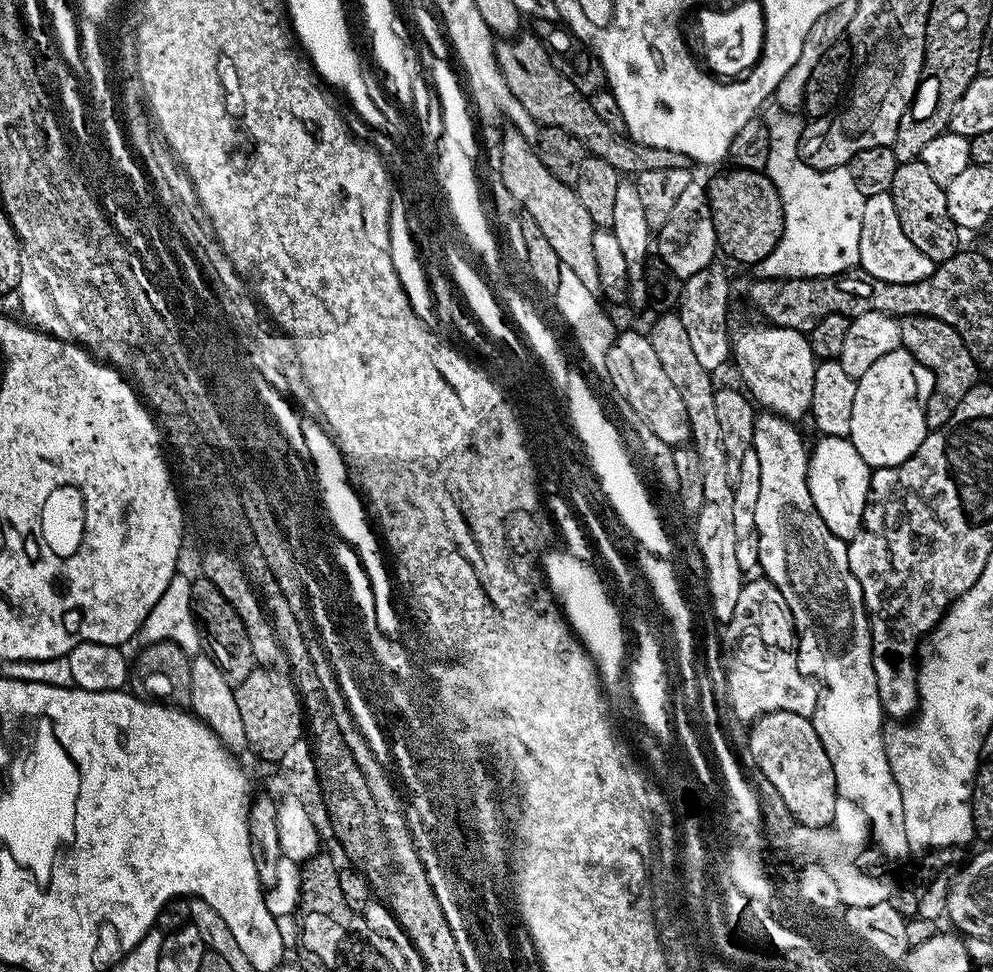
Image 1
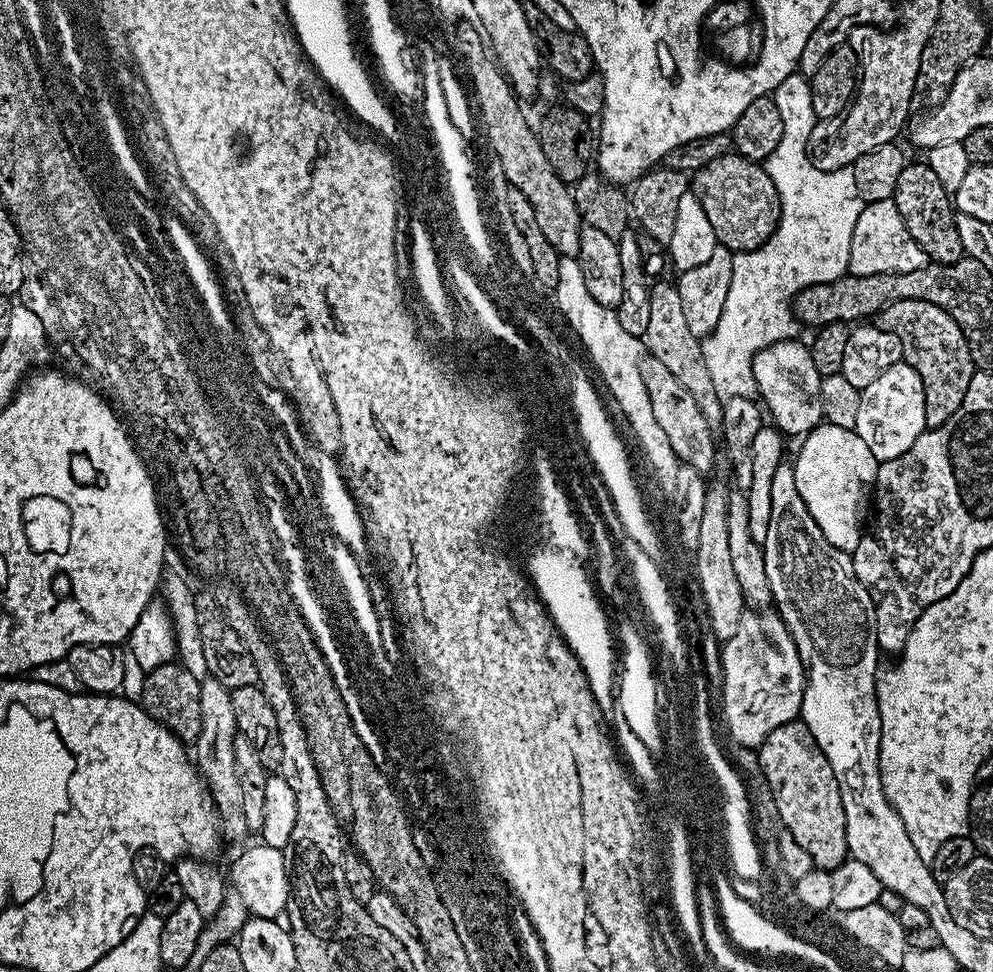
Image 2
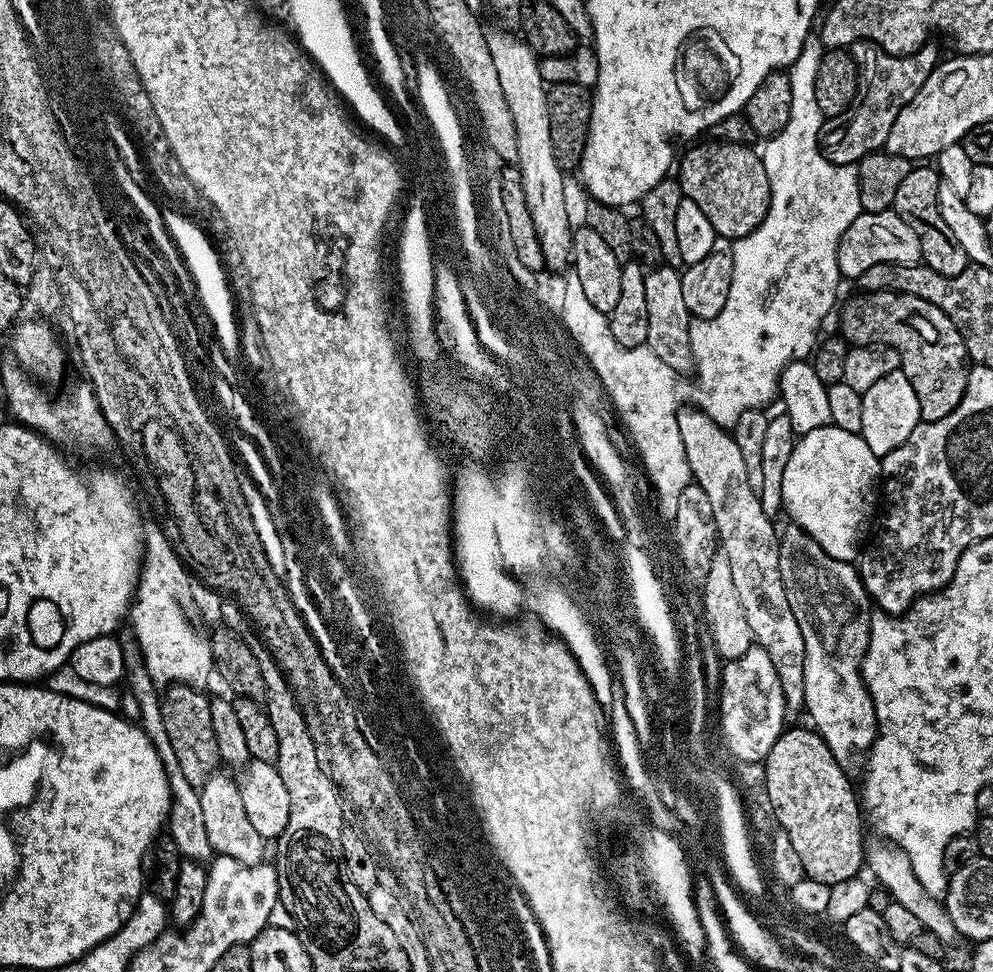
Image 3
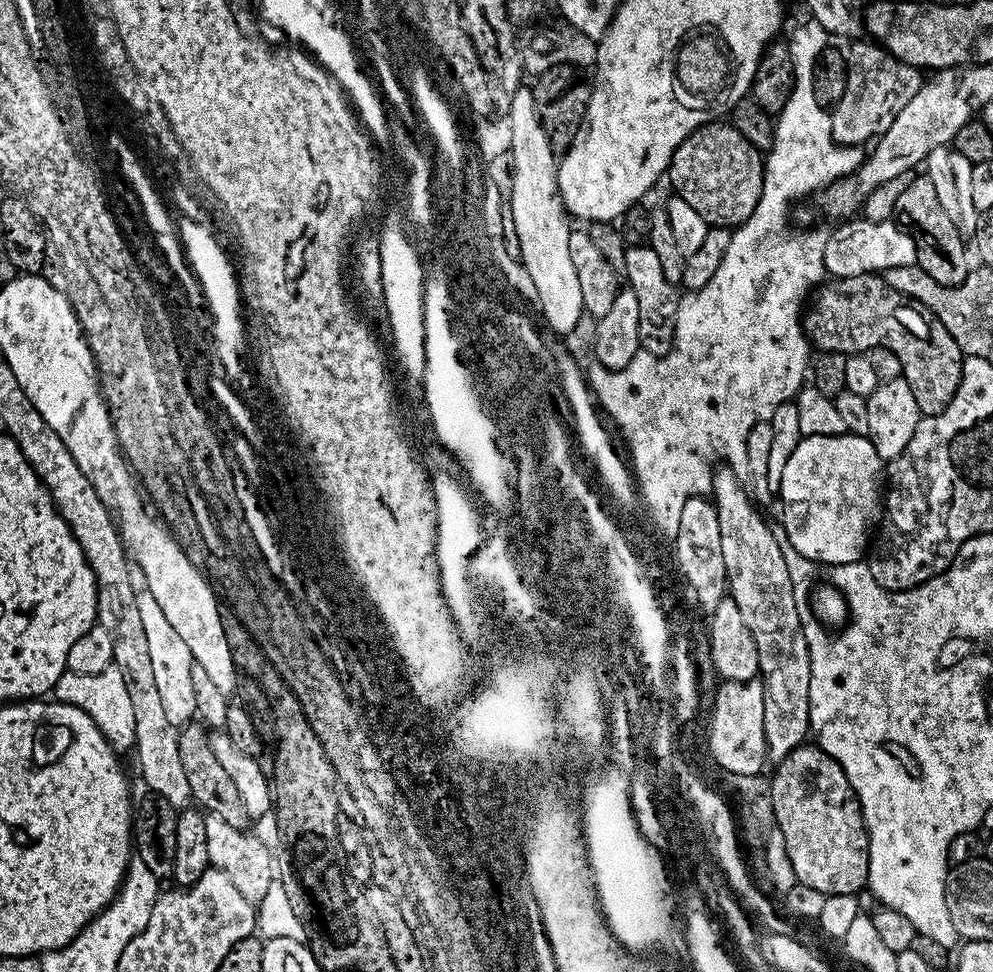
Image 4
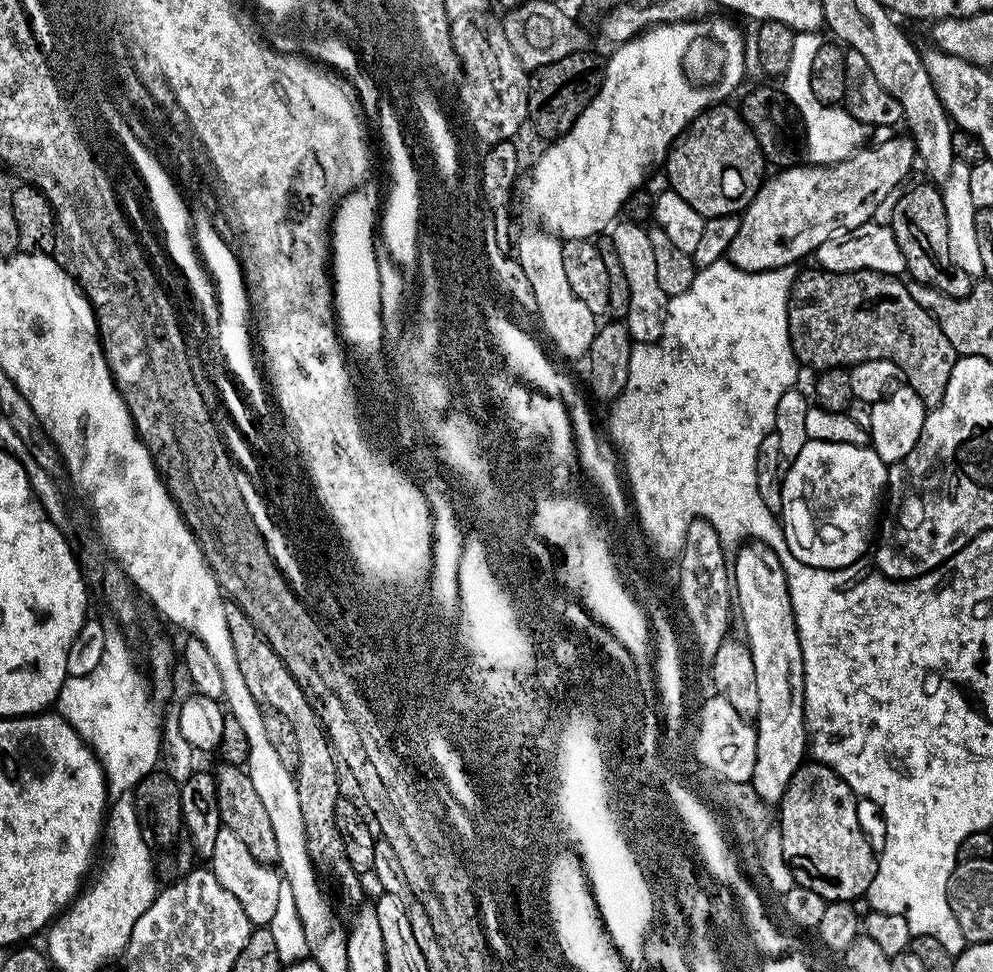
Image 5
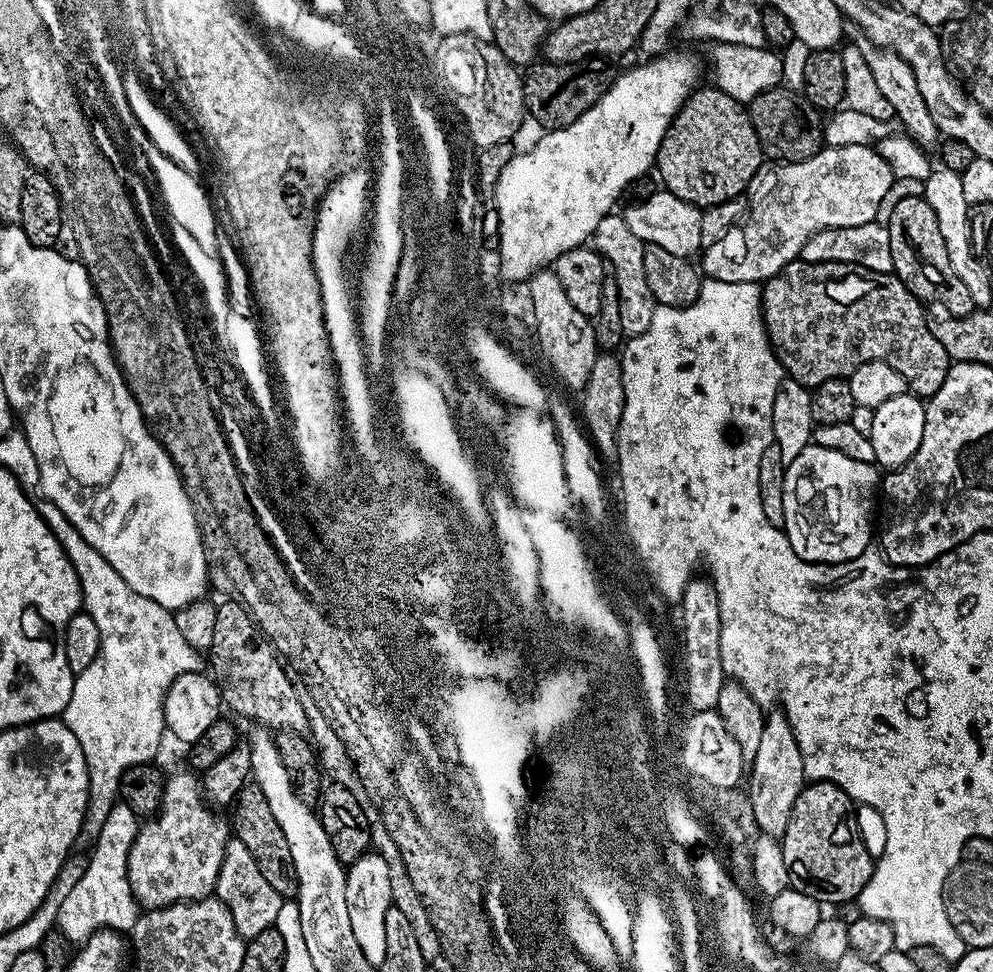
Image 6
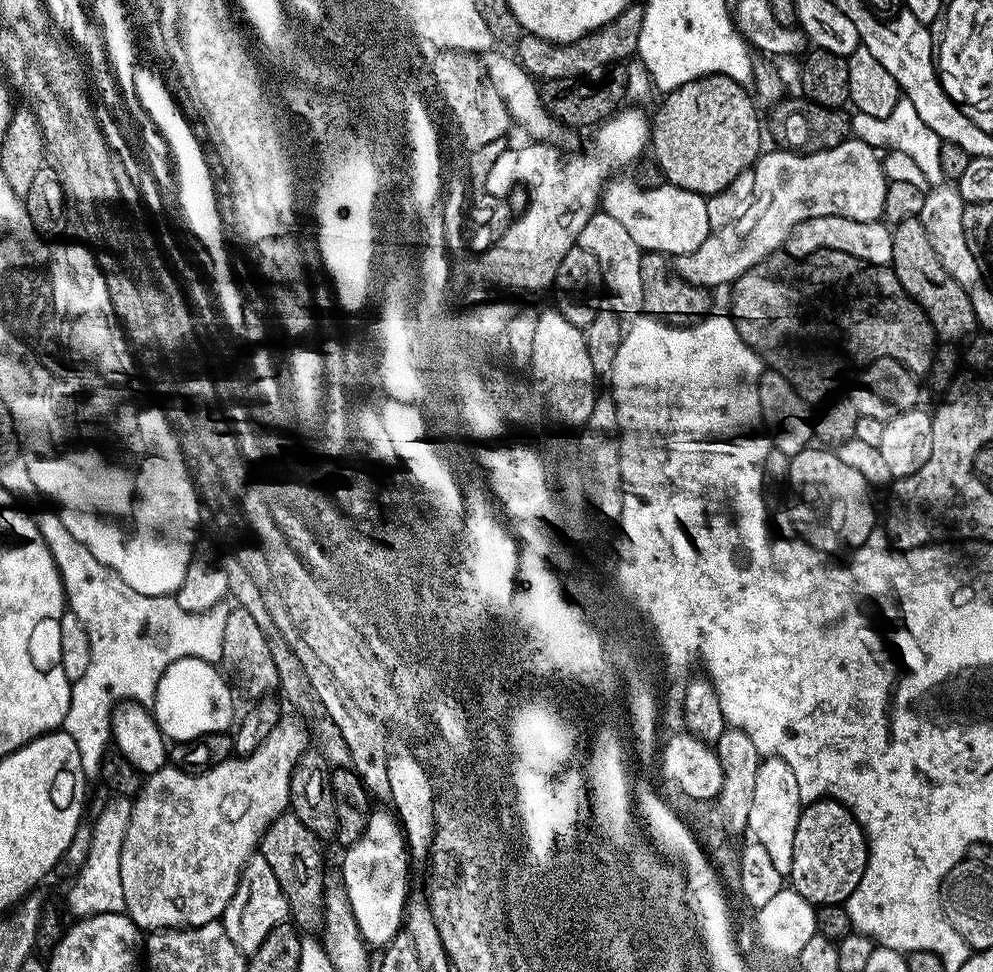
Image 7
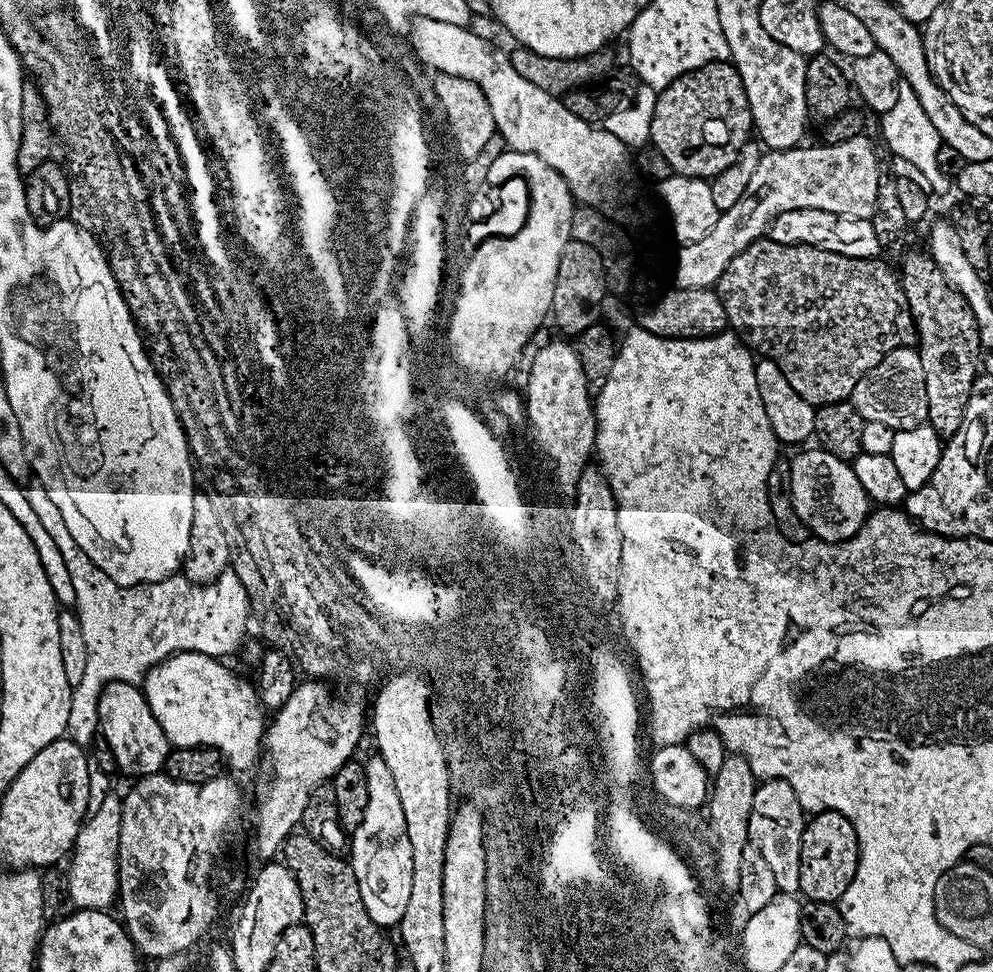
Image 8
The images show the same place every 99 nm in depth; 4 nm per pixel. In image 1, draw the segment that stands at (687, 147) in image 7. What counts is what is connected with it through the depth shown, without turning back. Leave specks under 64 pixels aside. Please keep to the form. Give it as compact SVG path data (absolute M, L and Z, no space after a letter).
M729 167L729 172L720 172L712 181L707 181L710 214L714 218L716 243L721 253L725 252L740 264L759 266L778 246L784 229L784 211L774 182L764 172L745 168Z

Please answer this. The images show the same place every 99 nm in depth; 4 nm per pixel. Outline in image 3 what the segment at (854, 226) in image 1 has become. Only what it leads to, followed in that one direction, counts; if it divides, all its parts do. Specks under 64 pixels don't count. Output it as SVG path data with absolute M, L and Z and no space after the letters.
M810 38L804 43L804 48L800 51L799 58L790 65L790 86L792 87L792 105L790 106L790 122L786 122L777 136L771 137L767 141L768 144L762 148L762 159L766 166L766 178L770 182L770 206L766 218L760 225L754 229L750 235L744 236L741 240L733 243L734 250L734 274L730 278L730 294L726 298L726 306L722 306L722 310L714 318L709 320L693 319L689 323L690 330L690 346L692 347L692 358L694 361L694 377L696 376L696 385L689 390L688 396L693 405L700 411L707 414L710 418L714 418L714 422L718 422L722 427L731 430L738 422L738 418L742 418L742 414L751 408L764 408L773 399L777 399L780 390L780 376L784 372L787 364L791 364L793 360L803 360L811 357L817 343L818 335L816 331L820 328L824 316L828 316L837 307L836 291L840 288L842 277L840 275L840 267L838 266L838 246L842 234L846 234L846 230L850 230L850 222L854 222L854 218L858 218L862 211L859 202L859 178L857 176L857 165L855 164L831 164L824 153L820 150L820 133L822 131L822 117L818 110L818 102L814 102L814 74L816 67L822 55L822 45L819 39Z

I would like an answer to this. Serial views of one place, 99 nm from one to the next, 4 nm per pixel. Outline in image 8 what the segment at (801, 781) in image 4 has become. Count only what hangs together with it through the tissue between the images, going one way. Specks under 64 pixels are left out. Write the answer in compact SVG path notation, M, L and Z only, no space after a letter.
M837 812L815 813L805 823L802 834L799 895L804 900L839 902L854 878L859 861L860 847L852 823Z

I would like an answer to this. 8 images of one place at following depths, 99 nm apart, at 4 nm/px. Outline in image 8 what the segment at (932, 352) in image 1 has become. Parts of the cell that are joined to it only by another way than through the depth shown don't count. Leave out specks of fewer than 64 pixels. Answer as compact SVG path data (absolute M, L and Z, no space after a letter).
M767 238L755 240L750 246L746 246L746 250L742 250L732 259L730 266L726 266L726 270L720 275L720 280L715 284L714 290L720 295L722 306L726 310L726 318L733 331L749 349L754 350L757 357L773 360L778 366L778 370L782 370L782 374L786 374L786 382L790 382L790 386L794 386L794 390L798 390L798 394L802 394L802 398L806 398L806 402L810 402L813 406L822 404L833 404L834 402L842 402L851 397L854 386L858 386L858 382L870 370L874 370L874 366L878 366L878 362L882 362L882 358L886 354L890 354L890 350L895 348L906 348L917 343L916 325L912 323L912 315L910 314L910 306L906 302L906 294L900 285L900 277L888 264L883 264L883 259L866 258L850 258L842 254L834 254L830 250L822 250L814 246L806 246L805 244L779 244Z

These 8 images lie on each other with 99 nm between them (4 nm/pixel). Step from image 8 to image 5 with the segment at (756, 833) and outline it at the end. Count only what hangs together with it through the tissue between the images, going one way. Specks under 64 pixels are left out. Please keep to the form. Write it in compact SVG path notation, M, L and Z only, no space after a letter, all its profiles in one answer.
M744 542L735 549L736 560L731 561L730 576L734 581L734 604L738 616L744 619L743 639L752 649L754 674L758 678L758 710L754 717L756 729L756 757L751 784L765 805L779 805L790 786L790 778L805 763L808 747L808 728L804 725L804 659L796 629L796 615L792 613L788 576L782 562L770 546L759 542Z

